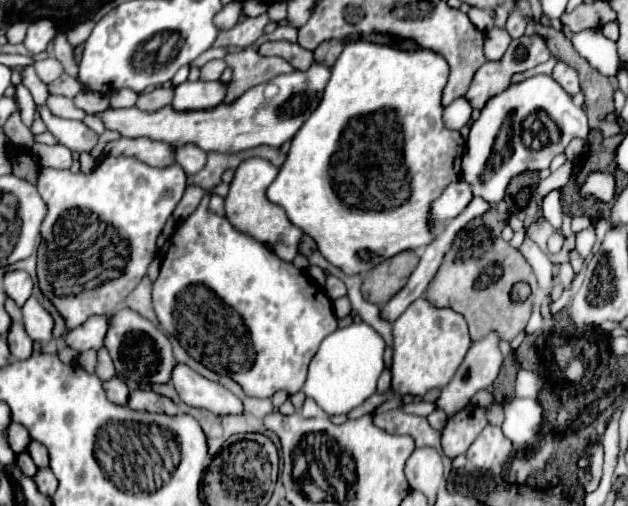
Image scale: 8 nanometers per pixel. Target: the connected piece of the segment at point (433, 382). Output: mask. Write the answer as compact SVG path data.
M419 297L393 323L393 391L423 397L429 389L443 389L459 369L471 347L465 319L451 309L435 309Z

